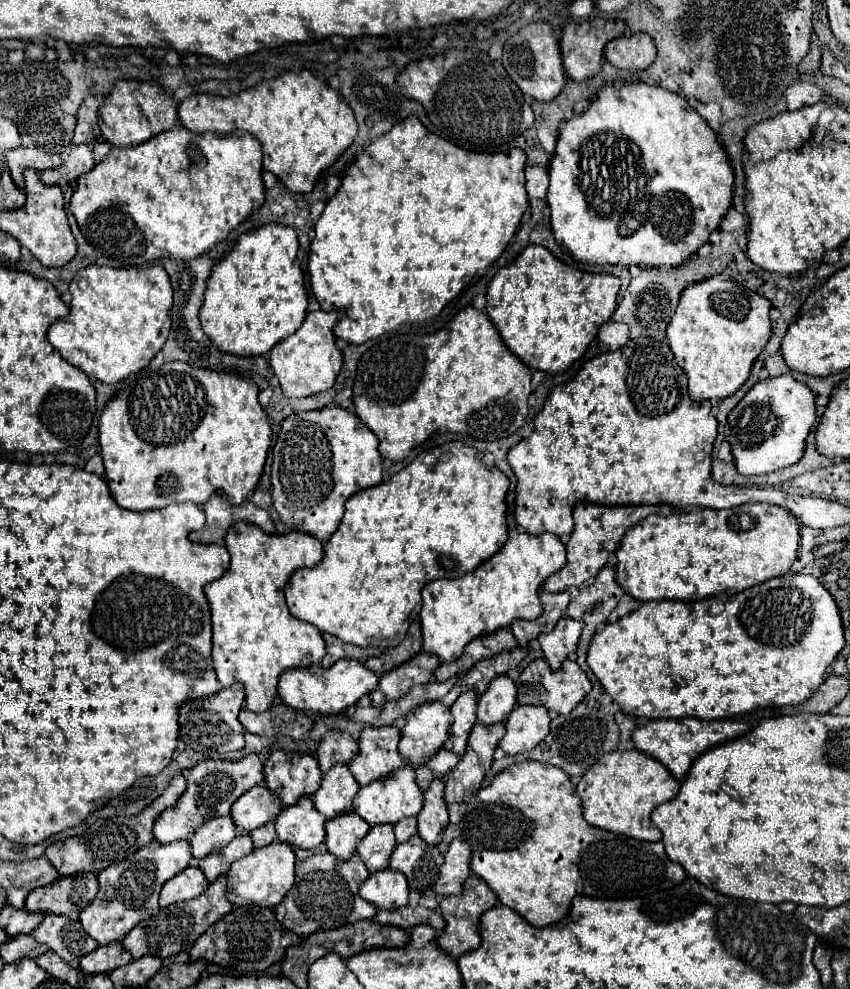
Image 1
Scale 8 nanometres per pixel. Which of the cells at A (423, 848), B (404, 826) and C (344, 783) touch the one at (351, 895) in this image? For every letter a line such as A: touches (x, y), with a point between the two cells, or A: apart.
A: apart
B: apart
C: apart

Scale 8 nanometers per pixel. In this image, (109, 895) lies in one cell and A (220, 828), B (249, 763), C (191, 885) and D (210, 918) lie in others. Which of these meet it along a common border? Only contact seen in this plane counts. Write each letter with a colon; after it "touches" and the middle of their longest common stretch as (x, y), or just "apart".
A: touches (190, 848)
B: touches (169, 842)
C: touches (166, 880)
D: touches (139, 923)

